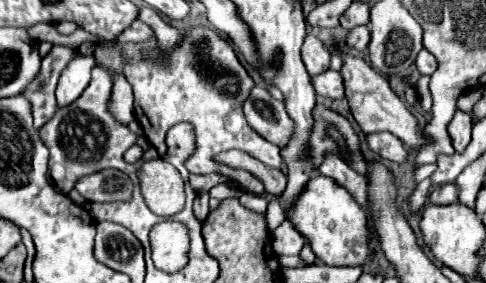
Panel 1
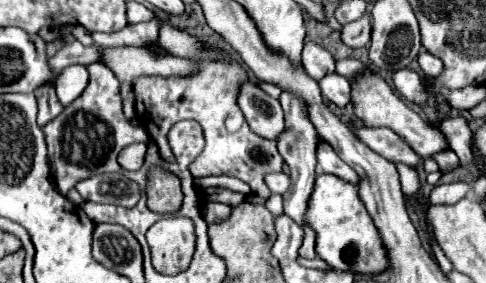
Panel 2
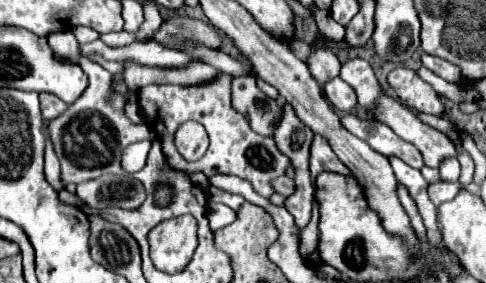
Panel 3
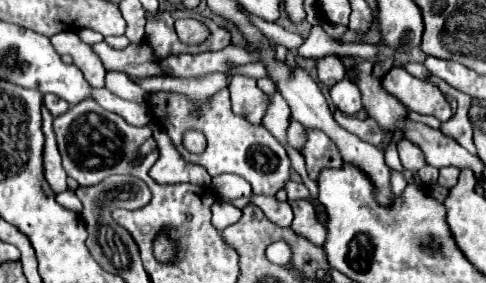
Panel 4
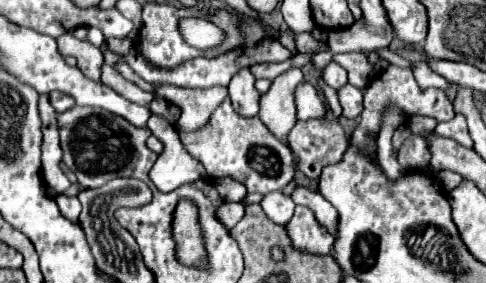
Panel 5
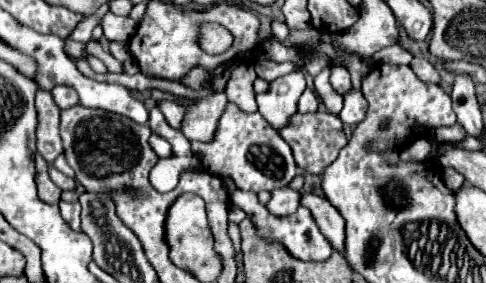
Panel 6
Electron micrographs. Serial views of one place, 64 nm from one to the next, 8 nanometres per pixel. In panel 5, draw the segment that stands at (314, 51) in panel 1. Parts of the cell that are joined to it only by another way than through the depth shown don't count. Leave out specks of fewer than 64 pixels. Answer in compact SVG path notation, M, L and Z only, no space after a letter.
M334 60L328 62L328 64L324 66L324 70L322 70L322 78L324 78L324 82L326 82L328 86L332 86L334 90L340 88L340 86L344 86L344 84L348 82L348 78L346 78L346 70L344 70L342 66L338 66Z

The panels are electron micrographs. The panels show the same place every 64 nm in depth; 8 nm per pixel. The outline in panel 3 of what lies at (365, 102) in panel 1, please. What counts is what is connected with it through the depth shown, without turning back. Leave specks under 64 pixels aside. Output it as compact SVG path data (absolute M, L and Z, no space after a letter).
M384 90L376 98L374 106L366 112L372 120L390 126L402 140L414 144L424 156L424 164L438 169L444 158L456 156L454 144L440 130L420 122L420 118L402 102L388 96Z

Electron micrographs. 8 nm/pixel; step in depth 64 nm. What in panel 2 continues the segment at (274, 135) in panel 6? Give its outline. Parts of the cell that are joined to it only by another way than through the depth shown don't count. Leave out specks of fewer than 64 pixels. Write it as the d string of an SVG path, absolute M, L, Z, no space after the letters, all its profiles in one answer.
M204 44L204 46L210 48L216 54L216 58L188 58L188 60L198 64L198 70L194 74L168 76L168 78L164 78L164 76L138 76L134 80L132 88L134 88L134 94L136 94L136 118L148 130L150 138L156 142L156 146L160 150L160 156L166 162L174 160L172 150L168 146L168 138L166 138L168 130L180 120L196 120L202 126L206 146L204 146L202 154L188 166L192 176L198 178L198 176L210 176L210 174L228 174L228 176L234 176L234 178L240 178L242 182L246 182L252 188L254 194L268 198L270 190L264 184L264 172L280 172L282 166L284 166L284 160L278 154L278 148L276 148L274 140L266 140L266 138L254 134L248 128L246 118L244 118L244 114L238 106L238 94L240 94L242 84L248 82L248 74L226 50L222 50L218 46L210 46L210 44Z

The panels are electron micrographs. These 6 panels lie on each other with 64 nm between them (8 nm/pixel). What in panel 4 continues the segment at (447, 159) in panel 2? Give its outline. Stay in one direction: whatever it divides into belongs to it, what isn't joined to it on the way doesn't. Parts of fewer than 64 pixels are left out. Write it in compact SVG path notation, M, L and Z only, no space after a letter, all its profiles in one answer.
M446 166L446 168L440 168L440 186L446 186L446 188L452 188L458 180L458 174L460 170L456 166Z

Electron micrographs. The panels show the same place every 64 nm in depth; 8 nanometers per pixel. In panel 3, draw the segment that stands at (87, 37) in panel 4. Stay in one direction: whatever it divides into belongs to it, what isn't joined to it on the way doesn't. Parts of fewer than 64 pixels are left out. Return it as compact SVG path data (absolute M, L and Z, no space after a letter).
M77 26L72 29L78 41L93 41L99 38L99 33L85 26Z

